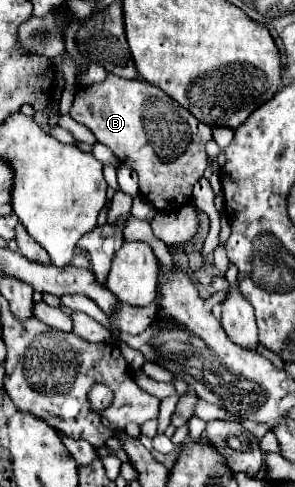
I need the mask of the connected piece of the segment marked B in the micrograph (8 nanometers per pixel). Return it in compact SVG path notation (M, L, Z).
M108 75L106 81L90 85L74 97L70 115L74 121L86 125L102 145L112 149L116 157L126 157L124 163L132 167L140 177L140 195L150 201L158 211L180 209L192 201L192 187L202 177L208 163L204 147L212 139L212 127L198 121L190 111L170 99L162 89L142 79L122 79L116 75Z

